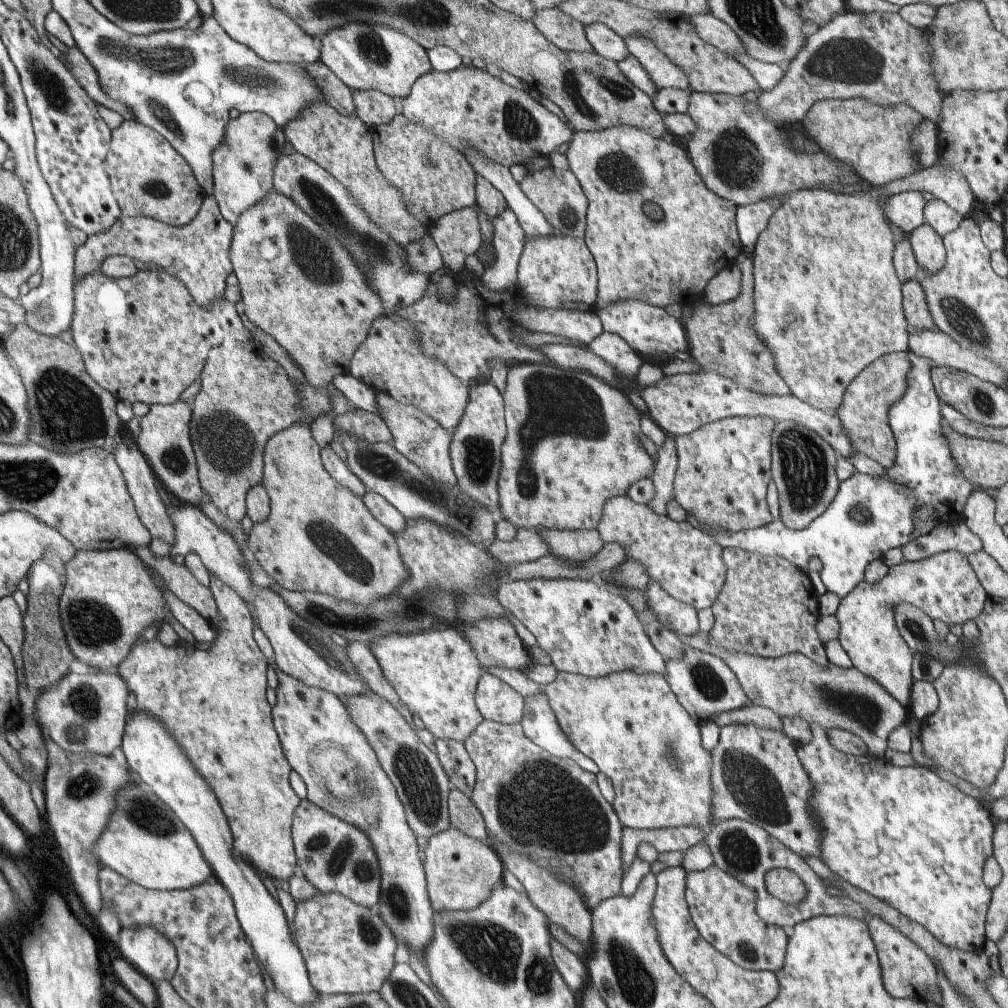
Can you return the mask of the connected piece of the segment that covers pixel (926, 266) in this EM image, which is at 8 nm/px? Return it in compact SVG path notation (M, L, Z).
M923 223L907 234L913 258L922 274L937 272L946 257L946 244L931 226Z

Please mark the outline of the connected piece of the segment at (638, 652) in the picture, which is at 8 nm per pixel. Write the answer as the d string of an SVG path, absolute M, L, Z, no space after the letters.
M511 579L499 583L495 598L533 634L536 645L549 656L557 672L578 674L585 678L603 678L623 670L665 676L665 661L649 642L631 606L623 597L597 585L592 579Z

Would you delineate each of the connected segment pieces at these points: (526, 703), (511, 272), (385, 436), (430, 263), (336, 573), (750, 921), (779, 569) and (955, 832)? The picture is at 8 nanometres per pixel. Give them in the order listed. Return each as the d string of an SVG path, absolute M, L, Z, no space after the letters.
M542 690L533 696L523 697L523 718L520 725L523 736L551 756L573 760L579 768L594 775L599 772L593 760L577 752L565 738Z
M505 208L503 214L497 215L493 219L493 236L491 242L495 252L493 266L483 270L479 279L483 286L491 288L493 292L510 290L517 287L518 280L515 273L515 266L518 256L521 254L523 242L526 240L525 234L515 220L515 214Z
M360 408L333 418L333 430L341 434L353 434L367 442L385 442L392 444L393 438L385 422L375 414Z
M428 229L425 230L425 234L419 240L409 242L401 248L405 252L405 260L407 260L407 266L411 272L431 274L444 270L443 260L441 260L439 250L437 250Z
M295 422L265 443L261 484L269 497L269 516L263 522L251 525L246 550L255 566L262 568L273 582L285 590L321 592L338 601L369 606L391 596L409 578L409 570L397 552L391 531L369 514L359 496L353 496L323 470L320 449L310 433L309 423L312 422Z
M711 864L705 870L686 872L685 904L695 930L719 954L724 954L745 970L775 972L783 966L788 936L782 928L769 925L754 910L754 893L751 888Z
M722 548L721 560L725 564L725 582L709 608L714 620L706 637L727 650L766 659L791 653L803 654L817 666L825 668L829 663L823 651L824 645L815 632L815 623L818 619L817 595L806 570L793 566L781 557L765 556L738 548Z
M915 718L913 734L910 738L910 754L913 759L919 760L921 766L907 766L899 767L892 764L881 764L881 760L873 760L869 756L865 755L850 755L843 754L839 750L835 750L829 740L827 740L827 734L825 729L817 724L809 725L811 732L811 742L805 744L805 746L795 745L795 754L803 766L803 770L807 772L809 776L809 782L813 786L813 794L811 794L811 800L809 800L809 806L811 810L815 812L817 820L821 822L821 840L819 840L819 860L837 877L845 882L850 882L855 887L860 888L869 896L885 902L887 906L891 906L905 916L909 918L911 922L916 922L921 928L924 928L931 936L934 936L939 942L962 951L974 952L979 950L983 946L984 941L984 922L986 912L989 906L991 898L991 890L983 884L982 870L985 861L992 855L992 823L989 821L989 814L985 810L985 806L980 803L976 798L971 798L967 794L963 794L961 790L957 790L955 786L951 786L949 782L941 780L933 768L935 768L935 762L929 760L923 754L923 748L921 748L921 742L919 742L919 719Z

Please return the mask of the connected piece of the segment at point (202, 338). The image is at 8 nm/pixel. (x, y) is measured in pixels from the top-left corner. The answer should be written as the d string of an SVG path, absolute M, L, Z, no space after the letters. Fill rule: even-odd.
M157 266L120 279L109 278L95 269L91 274L85 274L79 282L73 280L72 289L73 316L69 330L73 344L81 355L85 372L116 401L143 403L145 406L171 404L200 376L212 345L219 344L223 339L239 342L251 340L250 332L243 326L241 316L233 307L234 303L223 298L213 300L207 308L201 308L191 300L181 280L167 276L167 272Z

